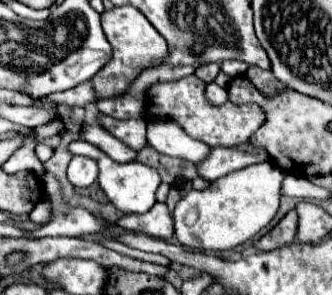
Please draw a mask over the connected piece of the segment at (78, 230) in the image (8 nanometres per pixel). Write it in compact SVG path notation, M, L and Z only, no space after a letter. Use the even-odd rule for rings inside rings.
M53 174L43 176L45 182L45 192L51 198L51 208L53 208L53 218L35 230L35 238L43 236L83 236L83 234L93 234L107 230L109 224L99 224L91 212L87 212L81 206L69 206L63 200L63 190L61 182Z

